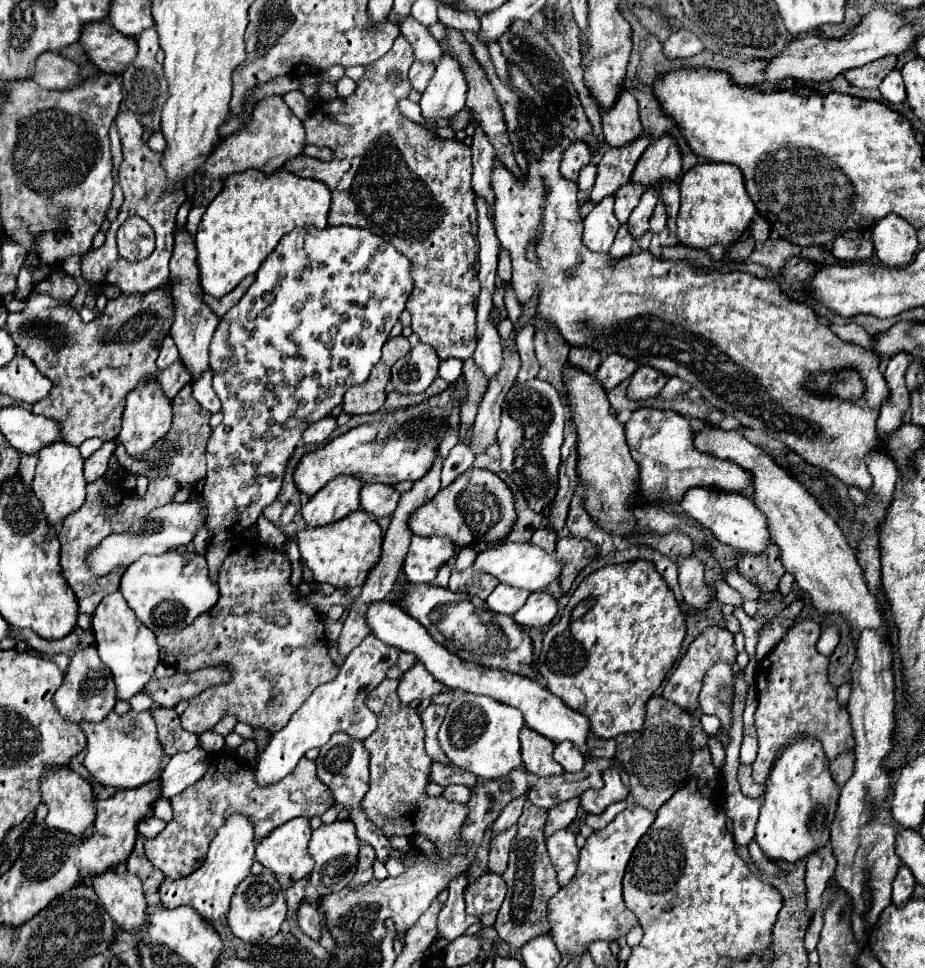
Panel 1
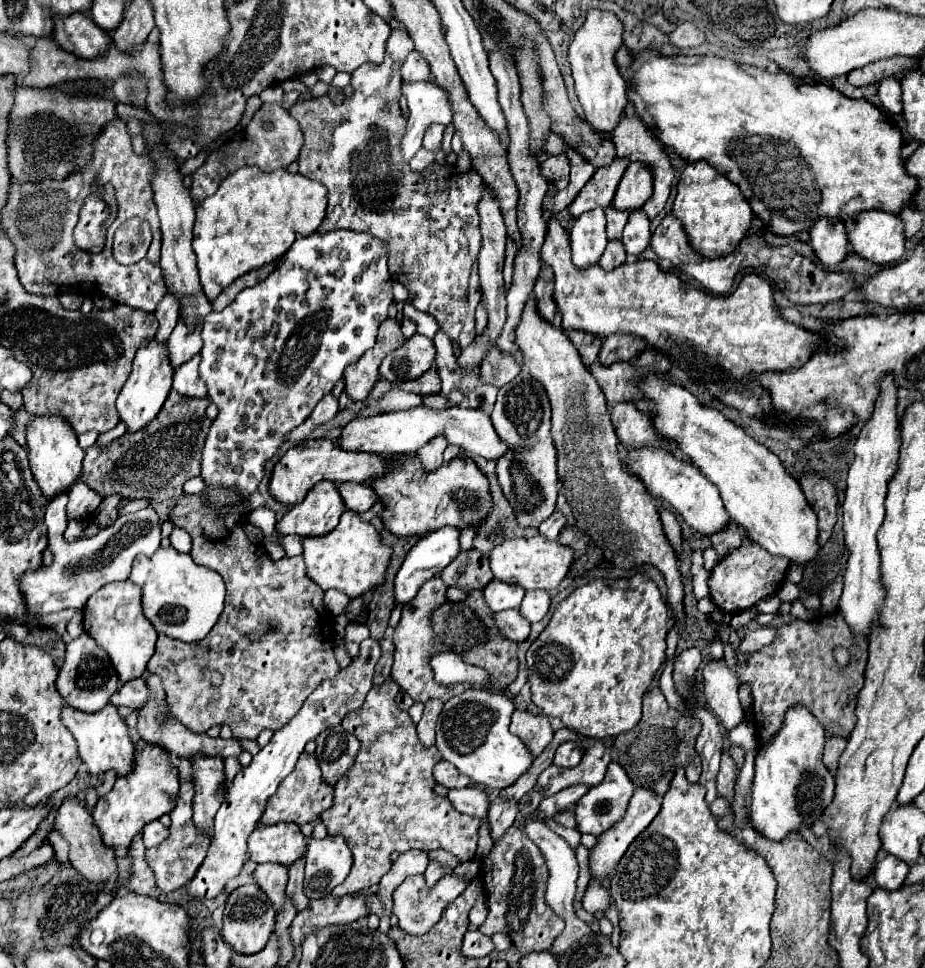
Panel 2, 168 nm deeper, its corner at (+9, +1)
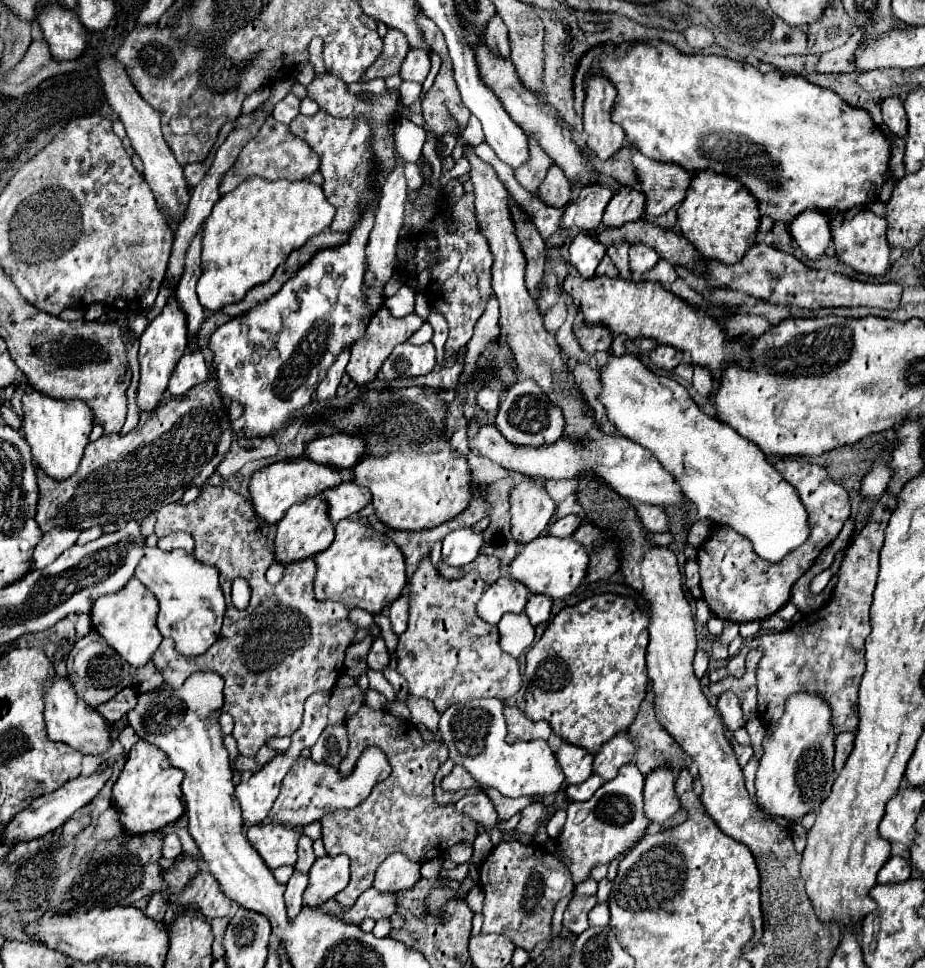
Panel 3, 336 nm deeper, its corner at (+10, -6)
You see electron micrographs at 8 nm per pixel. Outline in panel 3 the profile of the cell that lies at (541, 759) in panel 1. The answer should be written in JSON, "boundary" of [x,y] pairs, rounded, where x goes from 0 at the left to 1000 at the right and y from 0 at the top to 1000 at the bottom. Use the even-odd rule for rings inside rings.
{"boundary":[[[546,730],[544,735],[546,743],[548,743],[548,765],[557,768],[557,765],[578,765],[578,763],[594,763],[596,759],[596,751],[589,745],[572,745],[559,730]]]}

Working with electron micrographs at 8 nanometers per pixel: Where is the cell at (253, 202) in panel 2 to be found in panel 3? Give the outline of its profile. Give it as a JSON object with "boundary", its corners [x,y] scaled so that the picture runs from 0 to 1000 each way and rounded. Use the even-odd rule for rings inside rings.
{"boundary":[[[282,183],[265,185],[265,189],[261,189],[245,201],[237,204],[226,226],[219,230],[219,239],[217,239],[219,284],[213,292],[215,311],[226,321],[237,321],[245,313],[261,311],[271,296],[291,290],[295,280],[310,268],[310,263],[317,257],[328,255],[332,247],[351,239],[358,232],[360,224],[362,224],[362,216],[354,208],[345,191],[338,191],[334,187],[310,187],[310,185],[302,185],[302,187],[286,187]]]}

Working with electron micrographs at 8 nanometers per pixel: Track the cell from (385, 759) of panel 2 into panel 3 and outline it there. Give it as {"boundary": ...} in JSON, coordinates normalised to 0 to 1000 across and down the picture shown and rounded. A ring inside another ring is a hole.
{"boundary":[[[390,728],[390,732],[375,745],[375,757],[377,757],[377,768],[379,770],[377,770],[375,782],[369,786],[369,792],[366,792],[369,803],[379,801],[388,780],[397,772],[410,772],[418,780],[425,799],[414,809],[408,809],[403,813],[401,821],[390,832],[386,832],[382,836],[366,836],[362,840],[351,842],[345,848],[347,850],[347,867],[351,871],[354,883],[373,881],[379,887],[379,910],[362,927],[366,931],[366,935],[371,935],[371,937],[379,937],[386,931],[386,927],[403,914],[403,906],[405,906],[408,896],[423,881],[431,879],[431,881],[438,881],[449,892],[459,892],[464,887],[470,887],[472,881],[477,885],[483,877],[488,877],[492,873],[498,873],[498,871],[501,873],[511,873],[511,869],[516,865],[516,850],[511,846],[507,846],[505,842],[496,840],[490,832],[488,834],[479,834],[479,832],[472,832],[470,825],[468,825],[468,805],[470,805],[470,799],[472,799],[475,790],[483,786],[483,772],[481,772],[481,768],[477,768],[477,765],[459,765],[453,759],[453,755],[451,755],[451,751],[446,747],[436,747],[429,741],[425,741],[423,737],[418,737],[414,732],[410,732],[410,735],[401,732],[399,728]]]}

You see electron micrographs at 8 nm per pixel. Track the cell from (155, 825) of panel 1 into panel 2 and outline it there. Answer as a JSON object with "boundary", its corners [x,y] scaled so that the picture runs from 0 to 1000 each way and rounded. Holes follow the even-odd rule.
{"boundary":[[[166,847],[166,849],[158,851],[158,855],[156,855],[156,860],[154,860],[158,876],[164,876],[164,874],[175,872],[175,868],[179,868],[179,864],[182,864],[182,862],[184,862],[184,860],[182,860],[182,855],[179,855],[173,847]]]}

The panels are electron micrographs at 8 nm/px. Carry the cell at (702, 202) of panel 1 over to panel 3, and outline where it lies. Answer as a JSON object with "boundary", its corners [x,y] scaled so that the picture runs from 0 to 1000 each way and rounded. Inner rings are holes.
{"boundary":[[[756,177],[749,181],[743,193],[743,206],[732,216],[732,232],[736,243],[754,255],[754,259],[784,274],[792,274],[803,268],[805,259],[816,251],[821,235],[821,216],[812,199],[784,181],[771,177]]]}

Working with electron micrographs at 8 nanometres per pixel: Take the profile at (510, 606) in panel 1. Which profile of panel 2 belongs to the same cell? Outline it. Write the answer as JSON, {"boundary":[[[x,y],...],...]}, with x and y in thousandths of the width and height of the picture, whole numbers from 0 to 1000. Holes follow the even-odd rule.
{"boundary":[[[532,599],[525,607],[523,607],[523,618],[525,624],[534,630],[534,632],[543,632],[549,628],[560,628],[564,618],[566,618],[566,607],[558,605],[558,603],[547,603],[541,599]]]}

